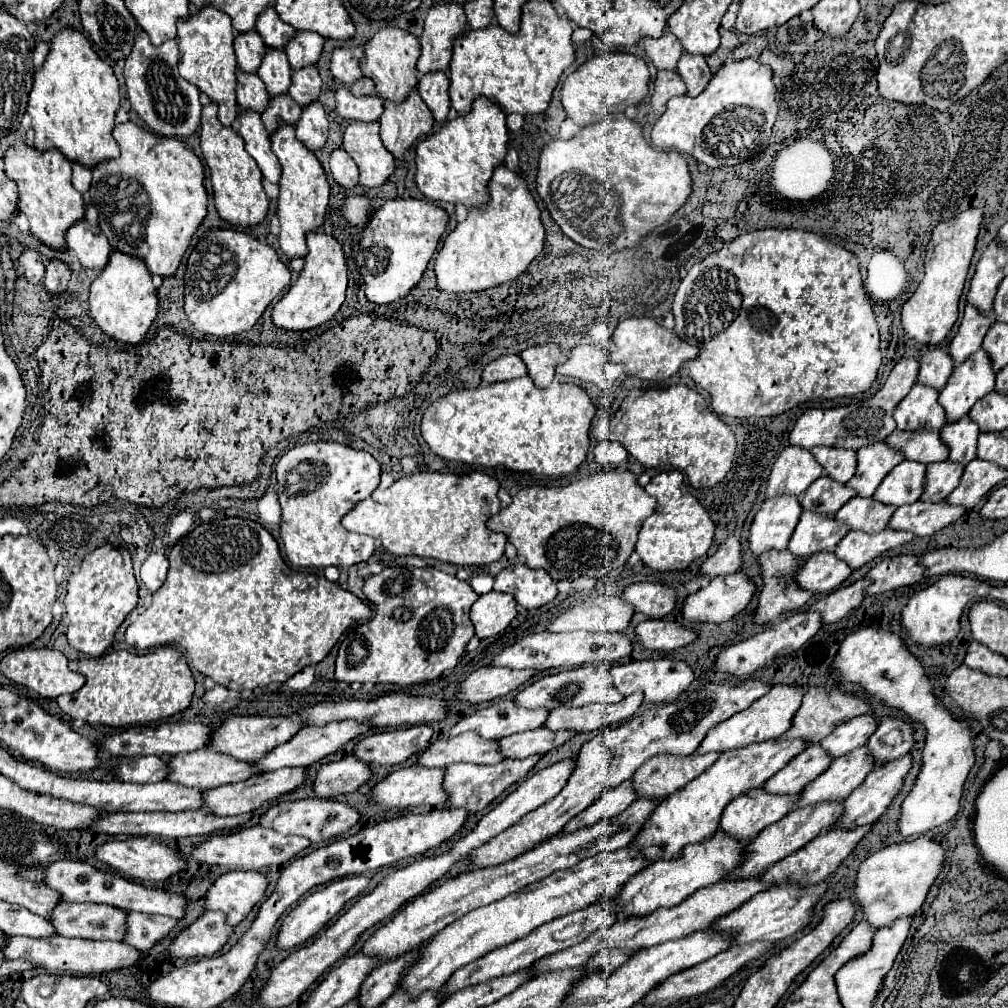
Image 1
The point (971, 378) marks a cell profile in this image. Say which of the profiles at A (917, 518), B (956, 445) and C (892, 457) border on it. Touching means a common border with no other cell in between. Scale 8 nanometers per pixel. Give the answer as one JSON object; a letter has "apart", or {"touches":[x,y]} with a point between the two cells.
{"A":"apart","B":{"touches":[959,418]},"C":"apart"}

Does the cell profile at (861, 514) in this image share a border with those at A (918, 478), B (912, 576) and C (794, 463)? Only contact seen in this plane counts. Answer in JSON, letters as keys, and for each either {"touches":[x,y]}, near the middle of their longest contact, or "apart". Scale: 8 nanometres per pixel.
{"A":{"touches":[884,502]},"B":"apart","C":"apart"}

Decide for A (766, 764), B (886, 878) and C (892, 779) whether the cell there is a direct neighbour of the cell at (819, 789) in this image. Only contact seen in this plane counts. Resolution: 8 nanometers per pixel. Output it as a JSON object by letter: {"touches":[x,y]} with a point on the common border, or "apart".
{"A":"apart","B":"apart","C":{"touches":[861,783]}}

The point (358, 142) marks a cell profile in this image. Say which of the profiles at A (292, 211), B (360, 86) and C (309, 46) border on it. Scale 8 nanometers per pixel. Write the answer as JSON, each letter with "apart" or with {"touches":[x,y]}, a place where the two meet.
{"A":"apart","B":"apart","C":"apart"}

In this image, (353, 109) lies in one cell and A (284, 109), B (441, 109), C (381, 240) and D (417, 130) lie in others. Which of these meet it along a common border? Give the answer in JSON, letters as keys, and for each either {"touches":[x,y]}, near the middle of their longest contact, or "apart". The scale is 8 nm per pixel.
{"A":"apart","B":"apart","C":"apart","D":{"touches":[382,112]}}

